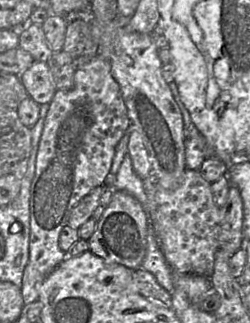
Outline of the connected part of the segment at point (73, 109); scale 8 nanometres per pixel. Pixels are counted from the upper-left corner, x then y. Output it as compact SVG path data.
M100 55L76 68L70 89L57 89L48 105L31 184L29 260L25 267L21 294L24 305L38 300L40 288L47 276L67 257L59 246L59 236L73 207L95 187L109 180L109 172L120 139L130 132L130 119L120 86L111 73L110 61Z

